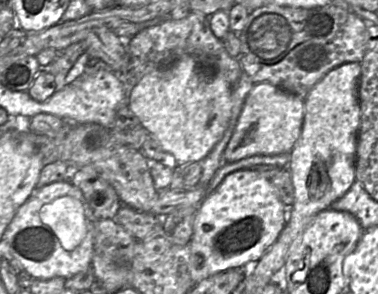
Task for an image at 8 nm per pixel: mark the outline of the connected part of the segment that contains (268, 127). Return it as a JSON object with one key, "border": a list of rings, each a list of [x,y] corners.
{"border":[[[256,83],[245,100],[237,126],[224,150],[222,163],[235,162],[253,155],[291,152],[301,134],[304,112],[304,98],[270,83]]]}

